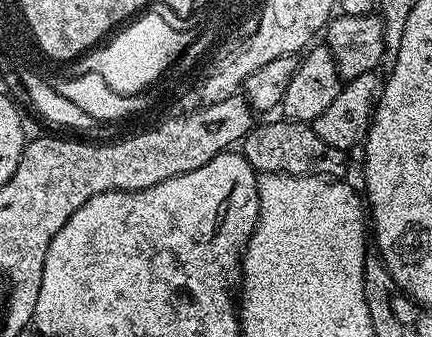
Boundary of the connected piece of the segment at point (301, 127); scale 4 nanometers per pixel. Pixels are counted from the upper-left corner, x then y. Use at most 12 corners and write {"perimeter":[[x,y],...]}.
{"perimeter":[[303,121],[254,124],[240,152],[258,174],[341,179],[346,150]]}

